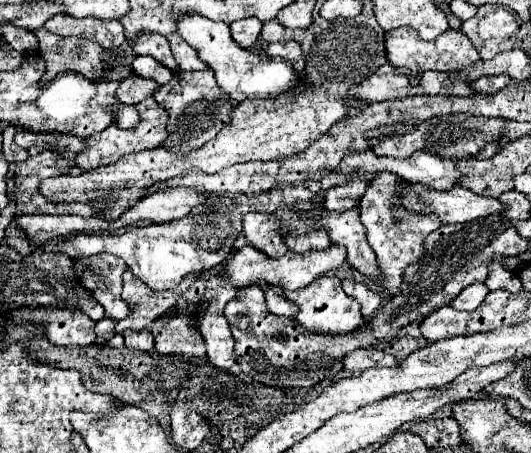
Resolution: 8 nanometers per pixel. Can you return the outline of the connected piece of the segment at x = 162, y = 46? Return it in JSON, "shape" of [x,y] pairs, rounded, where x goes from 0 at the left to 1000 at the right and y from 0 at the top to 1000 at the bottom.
{"shape":[[[267,75],[264,88],[252,88],[249,93],[249,110],[256,119],[275,119],[275,124],[286,124],[294,128],[305,146],[320,150],[324,159],[335,159],[335,146],[328,141],[328,124],[320,115],[320,102],[316,102],[316,88],[301,75]]]}

